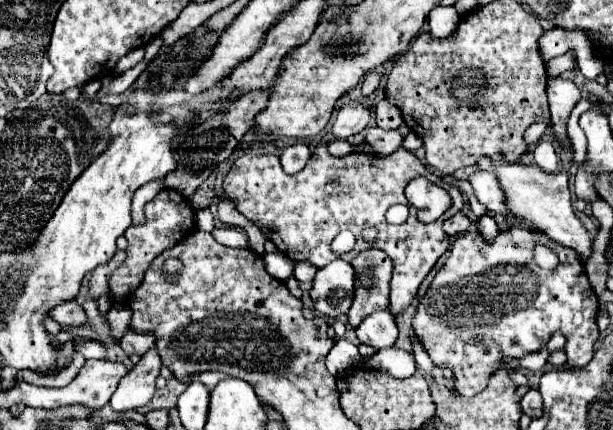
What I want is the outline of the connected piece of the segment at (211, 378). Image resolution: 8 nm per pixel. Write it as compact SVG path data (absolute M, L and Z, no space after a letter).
M203 372L203 374L195 374L195 376L191 376L191 380L201 380L205 386L209 386L211 390L221 382L221 380L225 380L227 376L223 374L223 372Z

